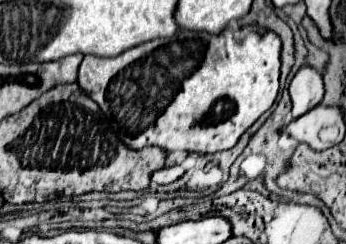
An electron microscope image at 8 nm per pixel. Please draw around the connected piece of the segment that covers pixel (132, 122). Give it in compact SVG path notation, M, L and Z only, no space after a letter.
M242 26L240 30L232 30L232 28L224 28L220 34L210 34L210 32L190 32L190 30L178 30L172 38L164 38L164 40L150 40L144 42L140 46L134 46L114 58L98 58L98 56L84 56L80 70L78 70L78 84L80 88L100 106L100 110L106 114L106 118L110 120L112 128L118 132L118 136L122 138L124 144L128 144L130 148L144 148L144 146L160 146L166 152L172 150L184 150L184 152L196 152L196 154L214 154L214 152L222 152L222 150L230 150L236 146L236 142L240 140L240 136L274 104L276 96L280 89L280 54L282 50L282 42L278 38L278 34L274 34L272 30L264 28L264 34L254 26Z

